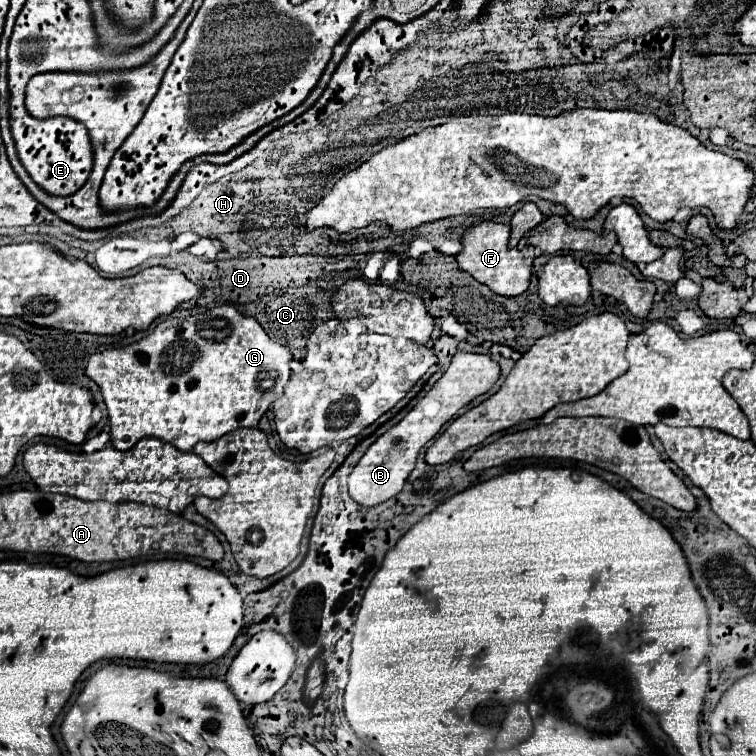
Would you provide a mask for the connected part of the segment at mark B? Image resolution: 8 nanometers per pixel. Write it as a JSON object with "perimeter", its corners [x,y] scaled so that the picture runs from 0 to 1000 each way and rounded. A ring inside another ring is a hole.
{"perimeter":[[[603,466],[598,471],[593,489],[571,511],[571,516],[524,563],[508,571],[468,616],[466,627],[460,630],[463,659],[479,669],[497,669],[503,664],[521,659],[532,648],[542,624],[548,622],[558,590],[566,582],[571,582],[582,571],[582,566],[606,548],[608,540],[614,540],[630,524],[643,521],[656,508],[659,500],[661,500],[661,484],[648,471]]]}

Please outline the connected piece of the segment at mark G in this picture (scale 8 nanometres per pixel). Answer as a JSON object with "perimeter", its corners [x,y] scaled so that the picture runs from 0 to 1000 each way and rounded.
{"perimeter":[[[294,402],[249,421],[220,421],[185,452],[122,468],[114,495],[135,516],[153,595],[172,595],[185,579],[204,577],[241,598],[251,598],[259,585],[280,585],[312,566],[341,563],[347,548],[381,505],[384,476],[381,460],[362,452],[336,421],[320,418],[304,402]]]}

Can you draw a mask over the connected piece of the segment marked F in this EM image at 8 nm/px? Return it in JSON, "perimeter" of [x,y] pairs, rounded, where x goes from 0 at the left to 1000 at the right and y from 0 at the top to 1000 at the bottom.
{"perimeter":[[[635,294],[614,307],[611,331],[606,333],[603,347],[608,357],[619,360],[627,370],[643,376],[651,386],[661,392],[685,392],[701,378],[706,339],[701,331],[688,333],[688,341],[680,339],[677,328],[672,325],[672,315],[675,315],[675,302],[669,296]]]}

